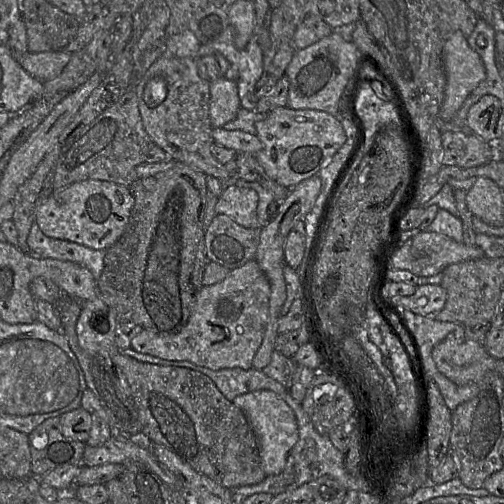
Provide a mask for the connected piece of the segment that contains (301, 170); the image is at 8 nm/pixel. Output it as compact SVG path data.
M288 105L269 111L265 119L256 122L255 130L255 135L263 145L262 149L254 154L255 158L271 179L287 188L293 188L301 181L316 175L346 141L341 122L333 115L314 109L293 109Z

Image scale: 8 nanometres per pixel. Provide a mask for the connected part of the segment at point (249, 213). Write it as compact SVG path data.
M235 184L225 187L215 205L216 214L225 214L245 228L260 228L256 208L258 195L255 190Z

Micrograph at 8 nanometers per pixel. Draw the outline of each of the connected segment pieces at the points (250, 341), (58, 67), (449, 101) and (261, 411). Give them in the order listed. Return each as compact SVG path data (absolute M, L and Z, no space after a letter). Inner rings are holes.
M253 259L242 266L229 271L220 282L203 286L197 296L192 313L182 330L176 334L160 334L148 329L142 329L131 340L131 348L139 353L151 355L164 360L189 361L197 366L211 370L252 367L254 356L259 349L269 319L269 281Z
M66 51L13 53L26 72L43 82L58 76L68 64L71 54Z
M461 31L454 32L443 48L446 74L444 97L438 117L451 121L470 93L486 78L478 53L470 48Z
M257 390L237 396L233 403L244 413L256 437L261 465L266 476L280 474L289 451L298 440L298 426L292 409L269 390Z

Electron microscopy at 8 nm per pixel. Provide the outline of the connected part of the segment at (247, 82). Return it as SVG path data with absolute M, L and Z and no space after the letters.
M230 25L216 42L201 45L196 58L215 53L222 54L239 72L237 88L240 106L247 110L255 110L255 85L263 73L263 49L254 35L244 49L238 49L235 37L236 30Z

